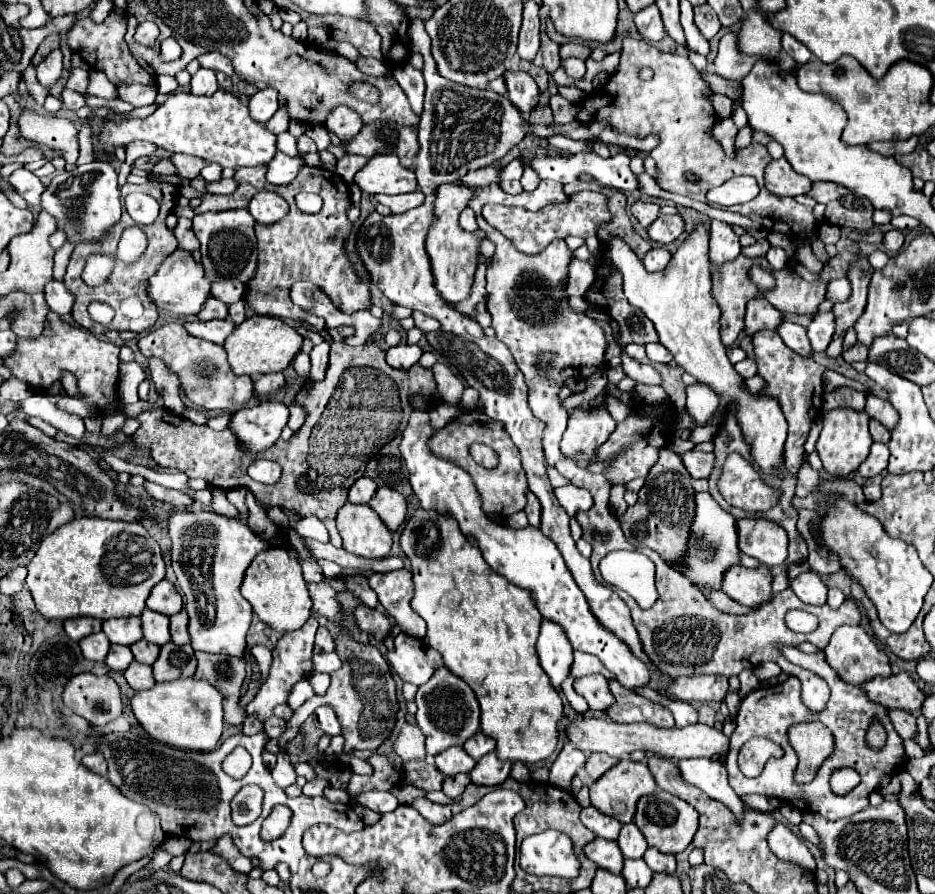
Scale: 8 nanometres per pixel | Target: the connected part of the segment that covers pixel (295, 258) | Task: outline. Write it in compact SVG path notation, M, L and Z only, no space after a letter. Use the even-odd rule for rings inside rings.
M306 165L296 175L292 185L280 189L276 187L276 191L288 201L290 213L280 223L274 223L270 227L262 227L259 223L254 226L257 237L256 249L260 253L260 259L256 275L246 283L244 301L248 303L248 307L258 315L270 315L280 319L306 319L314 329L322 331L320 317L304 311L302 307L294 305L288 299L292 283L314 281L326 291L326 295L342 313L370 309L370 287L362 283L344 249L344 243L348 241L352 231L352 223L346 217L346 211L350 209L352 201L350 189L344 183L344 179L328 169ZM300 191L318 193L324 199L324 207L318 215L306 215L296 207L294 195Z

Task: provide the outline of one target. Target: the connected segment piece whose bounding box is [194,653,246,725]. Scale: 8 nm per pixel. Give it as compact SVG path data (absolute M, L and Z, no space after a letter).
M196 653L198 669L196 679L208 681L224 697L224 721L232 725L242 725L244 711L238 707L240 689L246 677L246 661L234 659L232 655L214 655L214 653Z

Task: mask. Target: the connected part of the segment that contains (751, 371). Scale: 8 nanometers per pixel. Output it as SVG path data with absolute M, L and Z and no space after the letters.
M744 359L744 361L736 363L736 365L734 365L734 369L736 369L744 379L748 379L748 377L756 375L756 363L754 363L754 359Z

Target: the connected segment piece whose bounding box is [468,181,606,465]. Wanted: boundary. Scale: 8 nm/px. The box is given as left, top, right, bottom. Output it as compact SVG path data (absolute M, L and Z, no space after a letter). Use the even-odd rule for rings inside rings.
M540 181L540 185L532 193L524 191L520 195L504 193L498 187L498 183L492 183L488 187L478 187L474 191L476 197L468 203L468 207L474 209L480 229L484 229L488 233L488 239L496 245L494 261L486 273L486 281L488 281L486 305L488 305L488 313L492 315L492 327L496 331L496 337L510 349L510 353L516 359L516 365L524 373L530 409L546 425L542 435L546 463L556 465L562 459L560 439L568 419L568 413L560 407L560 399L558 399L560 383L568 377L592 375L602 365L606 337L602 327L594 319L586 315L574 315L566 303L562 285L566 281L566 267L570 263L572 251L566 247L565 240L555 239L538 255L524 255L498 229L490 227L480 211L484 203L510 203L535 212L546 205L562 203L566 195L562 191L562 183L558 181ZM544 353L552 355L550 367L546 369L548 375L540 375L542 371L534 367L534 363L538 363L538 357Z

